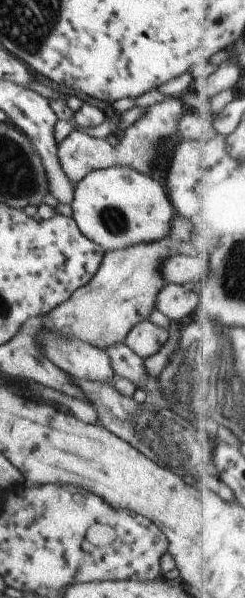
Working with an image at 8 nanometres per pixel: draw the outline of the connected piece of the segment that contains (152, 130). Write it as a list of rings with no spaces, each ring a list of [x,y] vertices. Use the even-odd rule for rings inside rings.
[[[166,97],[160,102],[146,107],[146,112],[141,115],[132,125],[129,125],[120,141],[113,144],[106,140],[88,136],[82,131],[72,130],[56,144],[56,157],[59,168],[66,177],[75,184],[80,181],[89,171],[104,169],[110,166],[130,166],[136,171],[150,175],[149,170],[155,164],[155,145],[165,142],[166,138],[176,140],[177,121],[186,110],[177,97]]]

